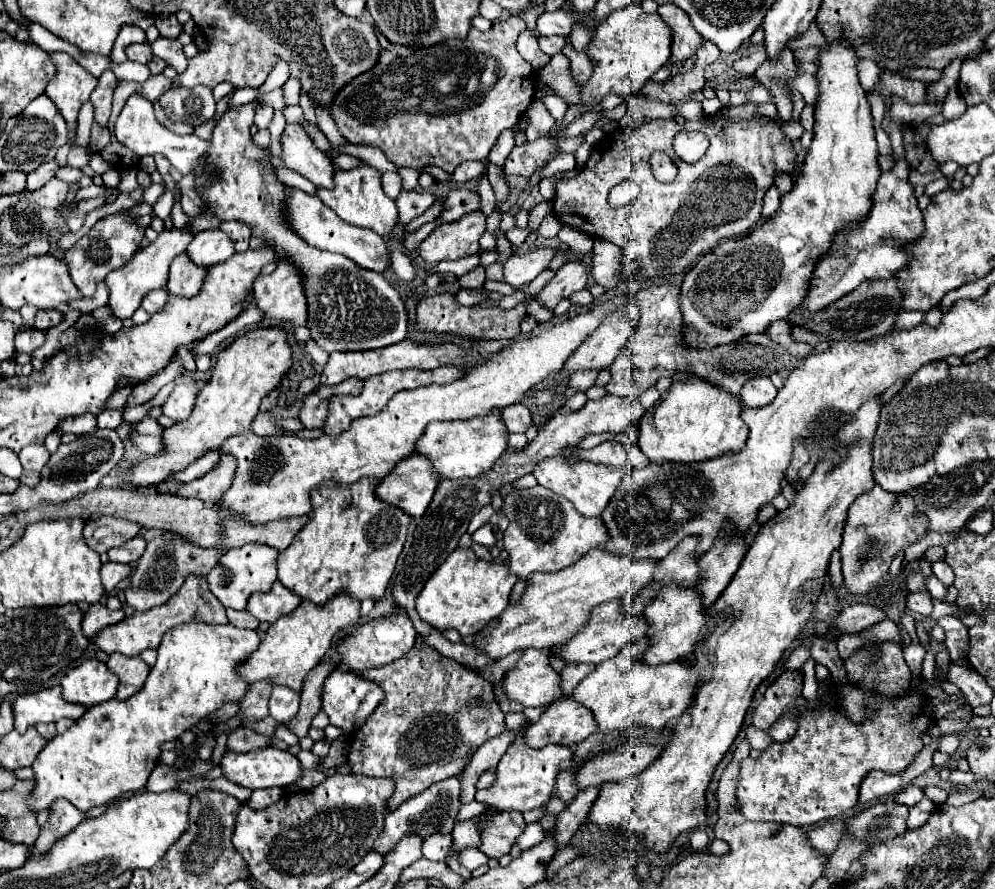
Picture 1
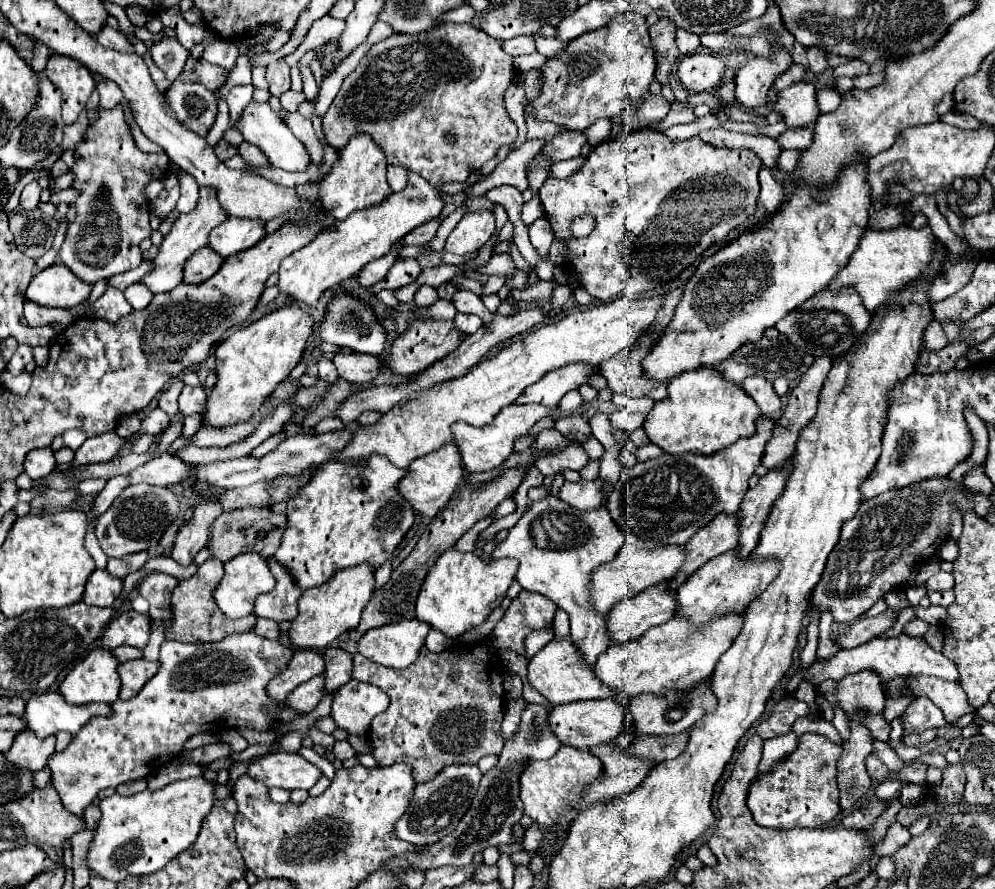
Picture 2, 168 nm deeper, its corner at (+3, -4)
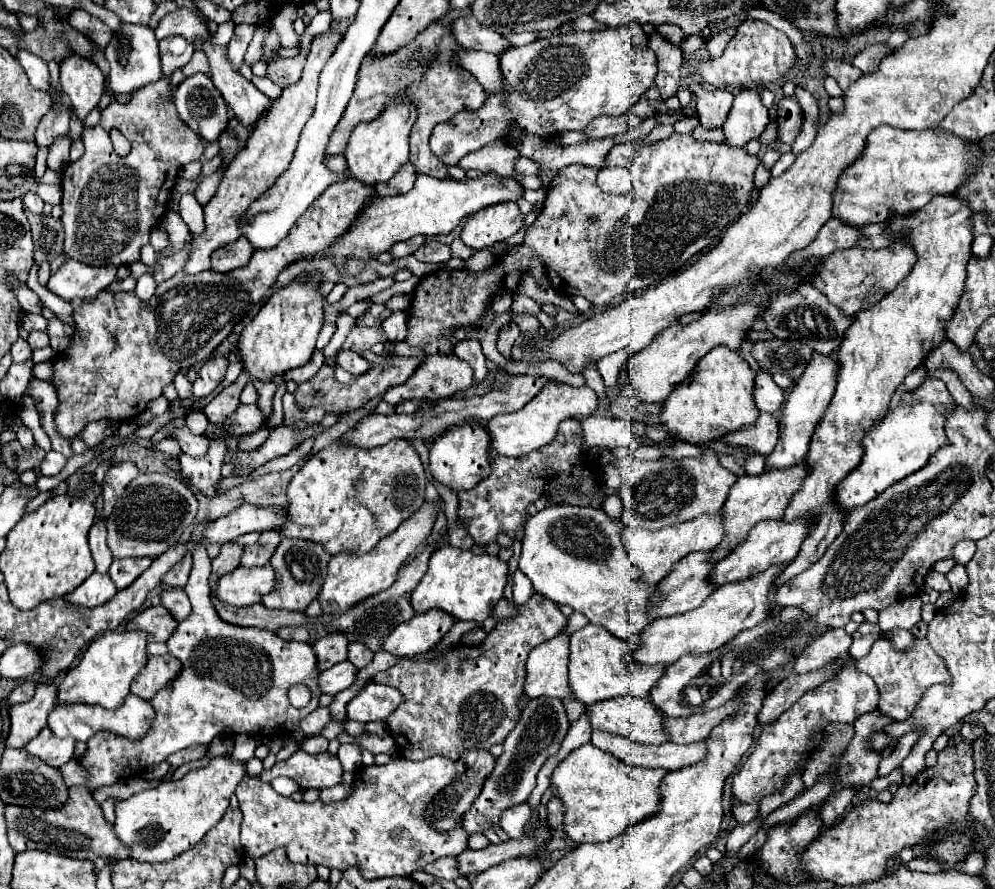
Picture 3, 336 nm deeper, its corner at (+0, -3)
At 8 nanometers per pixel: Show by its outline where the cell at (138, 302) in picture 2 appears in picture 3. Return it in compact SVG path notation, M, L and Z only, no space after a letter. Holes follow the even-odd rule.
M143 274L139 280L137 280L137 288L135 288L135 294L139 294L141 300L149 300L153 296L157 288L157 282L151 274Z

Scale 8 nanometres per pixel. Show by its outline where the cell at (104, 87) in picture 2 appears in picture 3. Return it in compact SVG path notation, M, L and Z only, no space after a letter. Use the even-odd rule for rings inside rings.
M121 24L119 30L113 32L111 42L105 48L105 58L111 64L111 88L113 92L123 92L131 94L137 88L143 88L155 80L161 78L161 60L159 60L159 50L157 50L157 38L155 30L143 24Z

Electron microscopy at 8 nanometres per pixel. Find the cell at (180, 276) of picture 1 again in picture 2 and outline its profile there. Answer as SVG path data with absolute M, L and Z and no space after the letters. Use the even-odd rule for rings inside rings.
M204 247L202 251L196 251L194 255L190 255L190 259L186 259L182 283L190 283L190 285L204 283L220 269L220 265L222 265L222 257L210 251L208 247Z

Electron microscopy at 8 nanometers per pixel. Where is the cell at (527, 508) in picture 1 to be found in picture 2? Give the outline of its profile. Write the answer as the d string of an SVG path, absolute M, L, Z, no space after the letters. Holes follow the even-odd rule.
M556 495L534 501L520 521L508 531L508 537L494 549L494 557L512 557L518 561L516 581L526 591L540 593L552 599L560 609L570 615L572 643L584 663L590 667L598 655L610 645L606 637L606 617L590 611L588 583L594 567L610 561L622 547L624 535L610 519L606 507L594 511L578 511Z

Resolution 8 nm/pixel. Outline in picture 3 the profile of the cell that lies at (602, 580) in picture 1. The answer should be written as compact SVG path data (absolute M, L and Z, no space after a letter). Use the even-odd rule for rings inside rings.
M721 510L717 514L701 514L701 518L693 518L689 522L679 522L677 526L667 526L655 532L645 529L625 527L623 530L623 544L627 546L633 562L641 568L645 582L661 582L673 566L685 558L691 552L697 550L713 550L717 542L721 542L723 530L721 530Z

